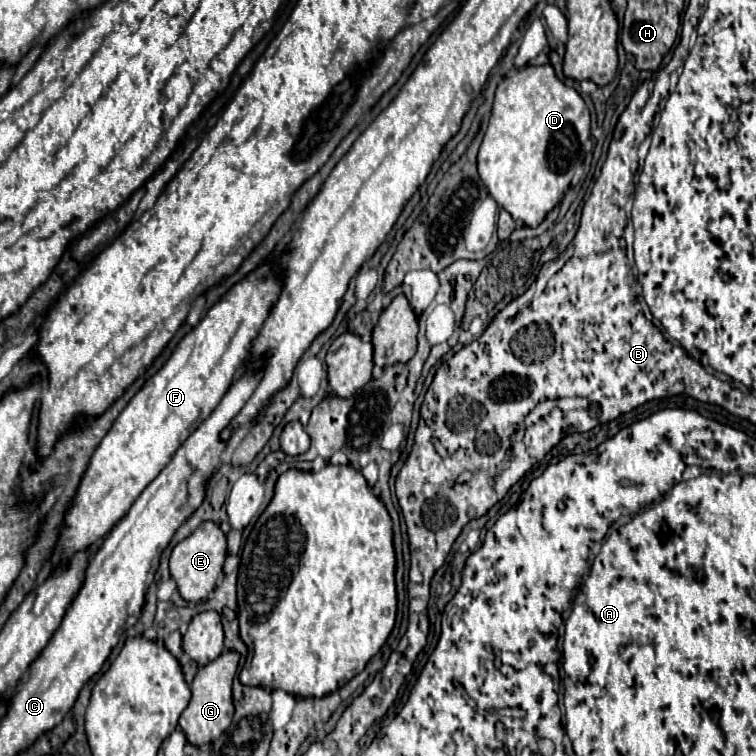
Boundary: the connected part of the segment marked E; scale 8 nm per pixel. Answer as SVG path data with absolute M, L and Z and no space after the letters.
M212 520L202 522L188 538L178 542L172 550L172 556L170 556L170 574L178 584L180 596L188 602L204 600L214 590L214 586L222 574L226 556L228 556L226 534L222 532L220 524L212 522Z

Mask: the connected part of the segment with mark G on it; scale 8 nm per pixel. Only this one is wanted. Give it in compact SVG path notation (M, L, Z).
M226 650L210 664L198 668L194 682L190 684L192 700L190 700L188 708L182 712L180 722L178 722L178 726L182 728L182 732L186 734L190 744L202 746L202 744L214 742L230 726L232 716L234 716L232 684L234 684L234 676L238 670L238 662L240 662L240 654L236 650Z

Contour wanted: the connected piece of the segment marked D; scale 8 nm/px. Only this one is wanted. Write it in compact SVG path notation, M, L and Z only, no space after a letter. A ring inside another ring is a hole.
M552 64L524 66L514 76L504 78L496 88L490 124L478 152L480 178L500 208L508 210L514 220L522 220L526 226L536 228L566 194L576 166L584 160L584 144L588 138L590 110L582 96L574 88L568 88L564 82L560 82Z

